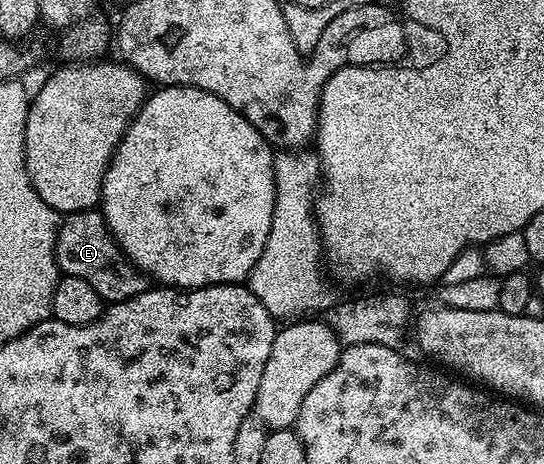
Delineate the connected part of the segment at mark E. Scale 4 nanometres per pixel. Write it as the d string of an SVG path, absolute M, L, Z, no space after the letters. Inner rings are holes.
M99 209L76 211L60 222L59 230L55 232L55 260L63 275L89 281L89 285L97 289L97 293L107 305L137 297L137 293L148 290L149 287L148 276L120 249L119 242L111 236L111 231L103 219L103 212Z

